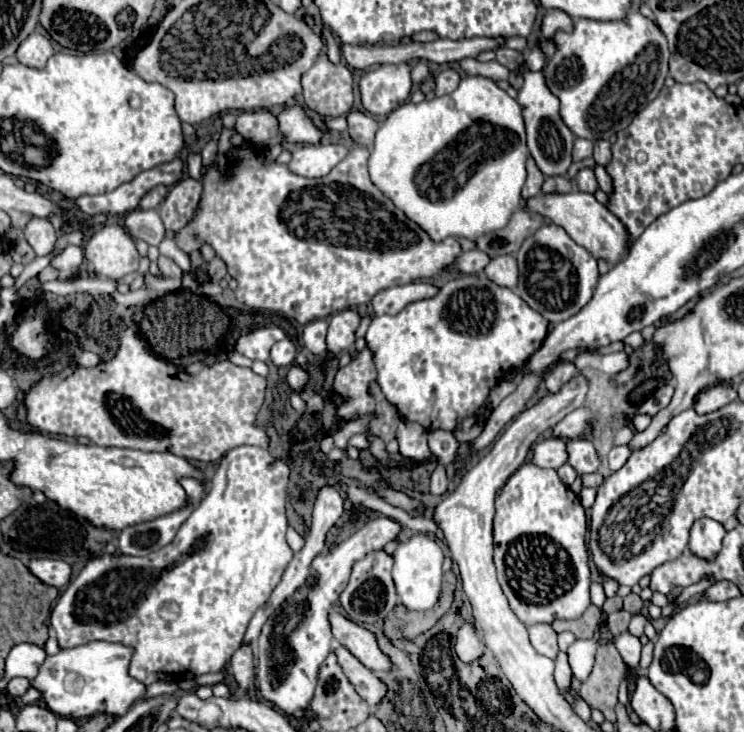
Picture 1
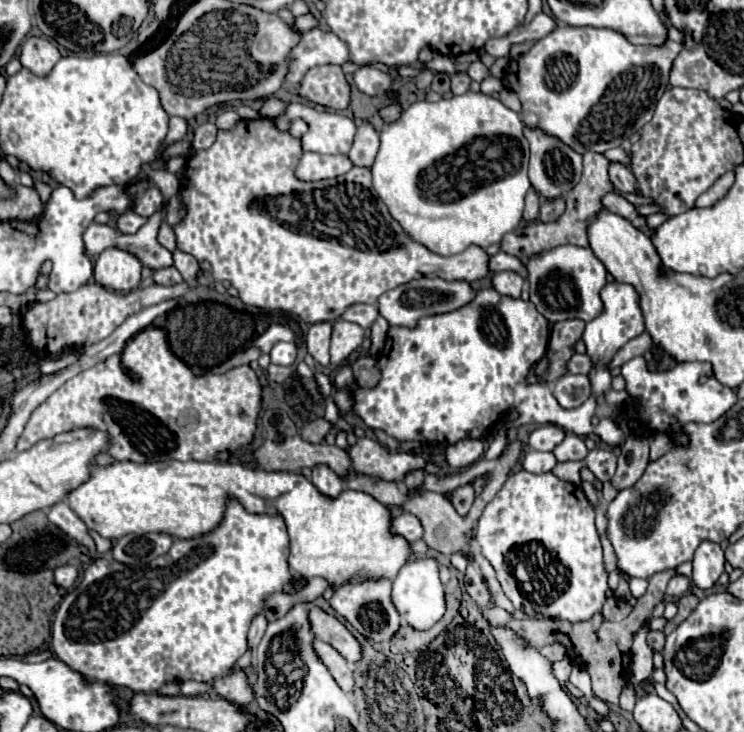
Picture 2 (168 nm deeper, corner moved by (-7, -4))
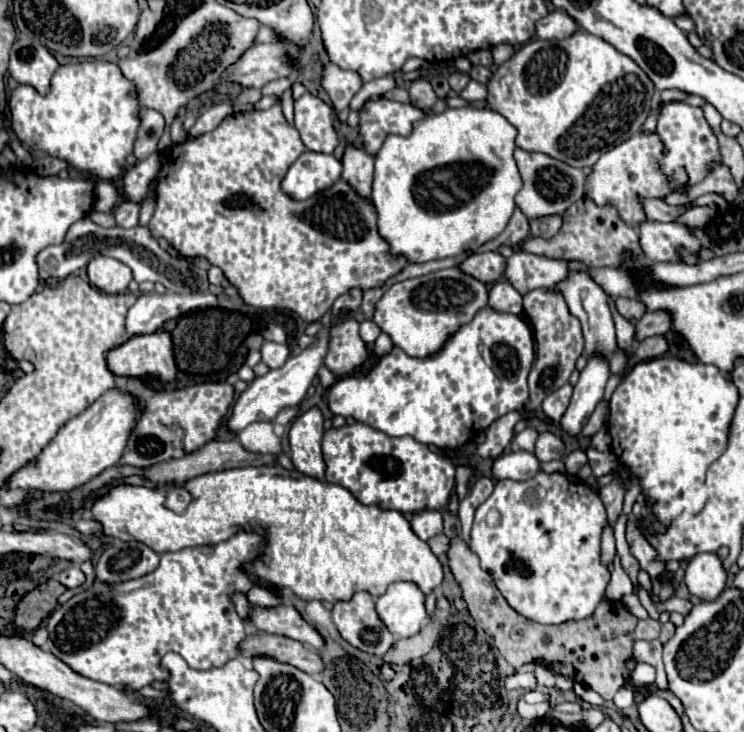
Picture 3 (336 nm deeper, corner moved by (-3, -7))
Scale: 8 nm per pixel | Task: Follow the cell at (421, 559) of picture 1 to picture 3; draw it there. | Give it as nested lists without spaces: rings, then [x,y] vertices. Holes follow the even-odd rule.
[[[394,583],[376,599],[376,611],[388,631],[396,637],[412,637],[426,623],[424,593],[414,583]]]

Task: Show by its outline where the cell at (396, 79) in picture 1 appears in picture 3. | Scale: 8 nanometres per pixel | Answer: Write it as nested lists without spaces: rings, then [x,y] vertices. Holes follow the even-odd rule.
[[[334,63],[324,65],[322,75],[320,75],[320,83],[322,83],[322,89],[330,95],[336,115],[340,115],[342,111],[348,109],[350,99],[362,87],[362,79],[356,71],[344,71]]]

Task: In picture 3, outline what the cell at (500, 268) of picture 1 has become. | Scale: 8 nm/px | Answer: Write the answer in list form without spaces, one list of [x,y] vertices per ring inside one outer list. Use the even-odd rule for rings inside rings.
[[[498,281],[490,289],[490,301],[488,301],[488,305],[494,311],[520,315],[522,313],[522,295],[508,281]]]

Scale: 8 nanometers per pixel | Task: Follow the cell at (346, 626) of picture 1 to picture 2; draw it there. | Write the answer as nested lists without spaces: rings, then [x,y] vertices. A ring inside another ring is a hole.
[[[314,606],[310,608],[310,622],[312,622],[314,634],[320,640],[334,646],[350,664],[358,664],[362,660],[362,654],[364,654],[362,644],[352,636],[352,632],[336,616]]]

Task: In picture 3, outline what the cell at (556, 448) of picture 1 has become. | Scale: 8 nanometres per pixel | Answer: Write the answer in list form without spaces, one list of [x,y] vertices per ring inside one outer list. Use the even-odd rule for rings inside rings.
[[[516,451],[516,453],[504,453],[500,455],[492,465],[492,477],[512,479],[512,481],[528,481],[540,471],[540,461],[534,453],[528,451]]]

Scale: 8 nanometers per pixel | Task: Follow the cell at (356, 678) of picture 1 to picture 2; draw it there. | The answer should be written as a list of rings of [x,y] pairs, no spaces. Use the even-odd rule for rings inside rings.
[[[314,640],[314,648],[320,656],[320,660],[328,666],[330,674],[334,676],[334,680],[338,682],[338,686],[344,692],[354,692],[354,672],[348,668],[346,658],[338,656],[338,652],[334,652],[334,648],[330,648],[330,644],[322,642],[322,640]]]

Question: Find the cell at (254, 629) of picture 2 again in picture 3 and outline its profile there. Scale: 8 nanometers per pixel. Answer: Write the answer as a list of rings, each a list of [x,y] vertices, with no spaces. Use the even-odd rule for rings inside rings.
[[[236,591],[234,595],[230,595],[230,601],[234,603],[234,607],[236,607],[236,611],[238,611],[238,615],[240,615],[240,619],[248,619],[248,611],[250,611],[250,605],[248,605],[248,599],[246,599],[246,595],[242,595],[240,591]]]

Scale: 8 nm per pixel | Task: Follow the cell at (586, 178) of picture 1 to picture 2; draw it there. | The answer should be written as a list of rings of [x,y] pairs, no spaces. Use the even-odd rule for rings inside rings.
[[[608,192],[608,194],[602,198],[602,204],[604,204],[604,208],[606,208],[606,210],[612,210],[614,214],[620,214],[620,216],[628,218],[628,220],[630,220],[636,228],[640,228],[642,232],[652,234],[652,230],[648,230],[648,228],[646,228],[646,220],[644,220],[642,216],[638,216],[638,214],[636,214],[634,204],[630,204],[626,198],[618,196],[616,192]]]

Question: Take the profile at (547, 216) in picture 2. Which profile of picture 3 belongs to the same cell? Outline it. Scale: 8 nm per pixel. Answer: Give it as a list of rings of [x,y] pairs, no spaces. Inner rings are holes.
[[[548,215],[548,217],[540,217],[540,219],[532,219],[530,221],[530,235],[534,237],[544,237],[550,239],[560,231],[562,219],[558,215]]]

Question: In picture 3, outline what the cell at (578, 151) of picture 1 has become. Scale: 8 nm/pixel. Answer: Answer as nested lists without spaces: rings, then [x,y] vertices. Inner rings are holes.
[[[582,197],[578,205],[574,203],[564,213],[562,229],[552,239],[540,239],[540,237],[528,237],[524,243],[524,251],[546,255],[550,259],[566,259],[566,261],[580,261],[586,267],[616,267],[624,261],[634,261],[642,257],[642,249],[638,243],[638,231],[628,227],[616,213],[612,205],[598,207],[588,197]],[[576,207],[578,207],[578,221],[576,221]],[[610,255],[610,259],[608,259]]]

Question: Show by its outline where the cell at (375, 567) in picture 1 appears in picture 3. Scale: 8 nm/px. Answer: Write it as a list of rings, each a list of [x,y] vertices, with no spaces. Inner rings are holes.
[[[360,591],[350,601],[334,605],[334,623],[344,641],[352,647],[382,657],[394,643],[392,633],[380,621],[370,593]]]

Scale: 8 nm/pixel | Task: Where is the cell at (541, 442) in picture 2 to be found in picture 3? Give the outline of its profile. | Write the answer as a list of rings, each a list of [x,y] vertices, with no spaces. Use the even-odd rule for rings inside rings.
[[[528,427],[520,433],[516,433],[512,437],[512,443],[510,443],[510,449],[516,451],[516,449],[524,449],[524,451],[534,451],[534,443],[536,443],[536,437],[538,437],[538,431]]]

